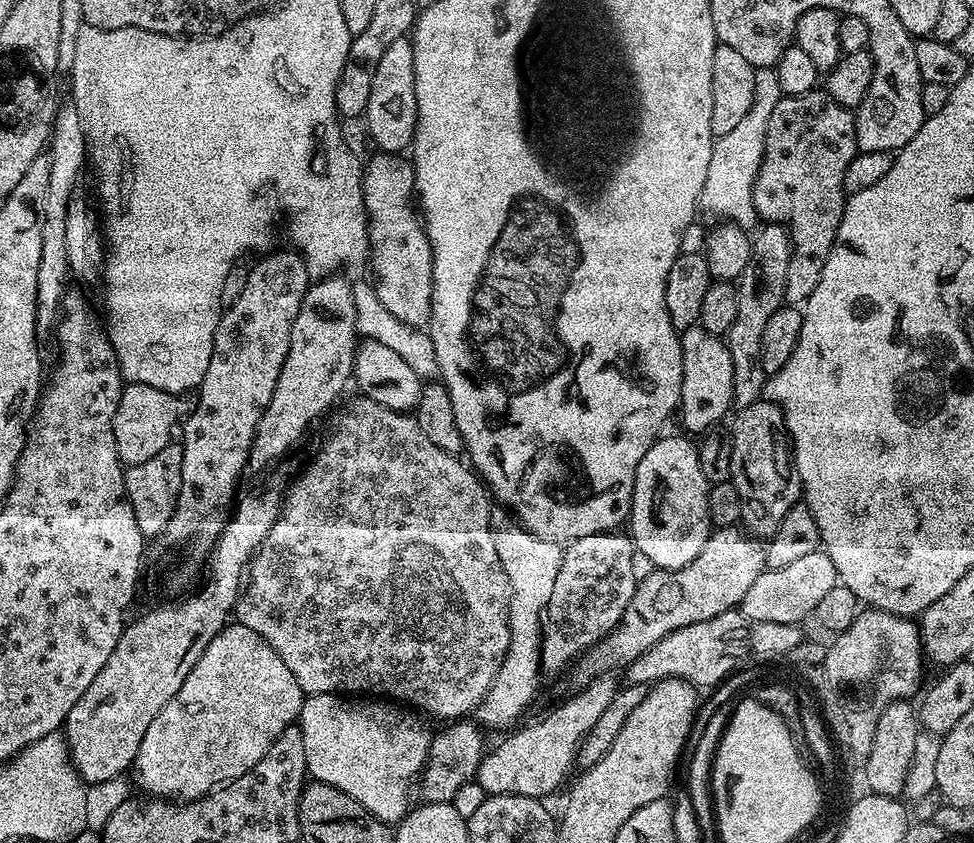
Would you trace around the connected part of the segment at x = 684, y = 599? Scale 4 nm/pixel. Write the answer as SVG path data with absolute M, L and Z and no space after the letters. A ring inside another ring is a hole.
M739 527L715 529L708 537L706 546L702 546L702 554L698 554L698 558L694 558L694 562L690 562L690 566L682 566L682 570L673 572L652 570L649 571L650 574L645 580L643 577L637 583L634 598L630 598L630 606L626 606L626 614L622 614L618 626L602 643L596 645L587 659L575 669L577 685L585 686L596 677L616 670L612 668L625 669L643 652L650 650L650 646L654 646L654 642L662 642L662 638L666 638L666 634L670 634L674 630L682 630L682 626L694 626L694 622L706 622L723 612L739 609L742 598L746 598L751 584L757 580L758 574L765 571L766 548L757 537Z

